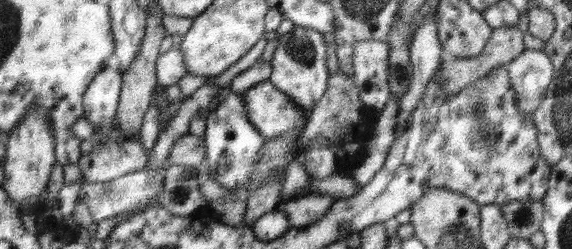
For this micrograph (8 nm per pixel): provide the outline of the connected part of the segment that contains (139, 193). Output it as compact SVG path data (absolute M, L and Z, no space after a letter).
M160 168L158 172L143 170L126 174L115 180L104 183L88 183L84 180L80 182L80 193L78 193L77 202L84 202L90 210L90 216L95 223L115 217L117 214L134 211L139 206L146 206L150 199L156 197L158 191L162 189L162 181L165 178L165 169Z

